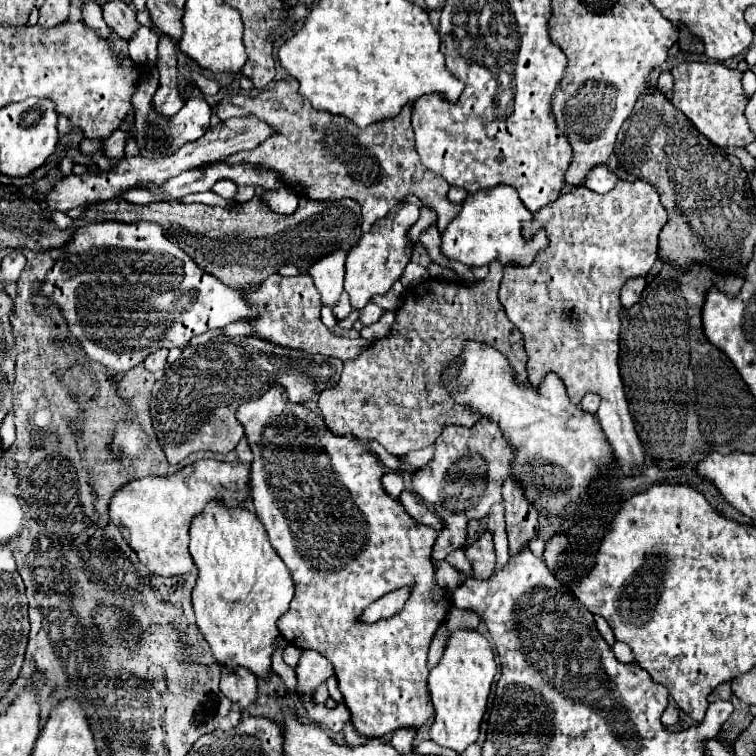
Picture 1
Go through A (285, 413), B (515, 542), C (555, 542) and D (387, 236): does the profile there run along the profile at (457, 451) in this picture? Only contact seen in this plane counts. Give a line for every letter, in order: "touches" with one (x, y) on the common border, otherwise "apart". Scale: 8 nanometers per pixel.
A: touches (433, 546)
B: touches (501, 487)
C: apart
D: apart

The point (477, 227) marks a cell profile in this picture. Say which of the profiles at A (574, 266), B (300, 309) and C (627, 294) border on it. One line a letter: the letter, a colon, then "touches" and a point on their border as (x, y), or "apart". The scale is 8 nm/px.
A: touches (537, 254)
B: apart
C: apart

